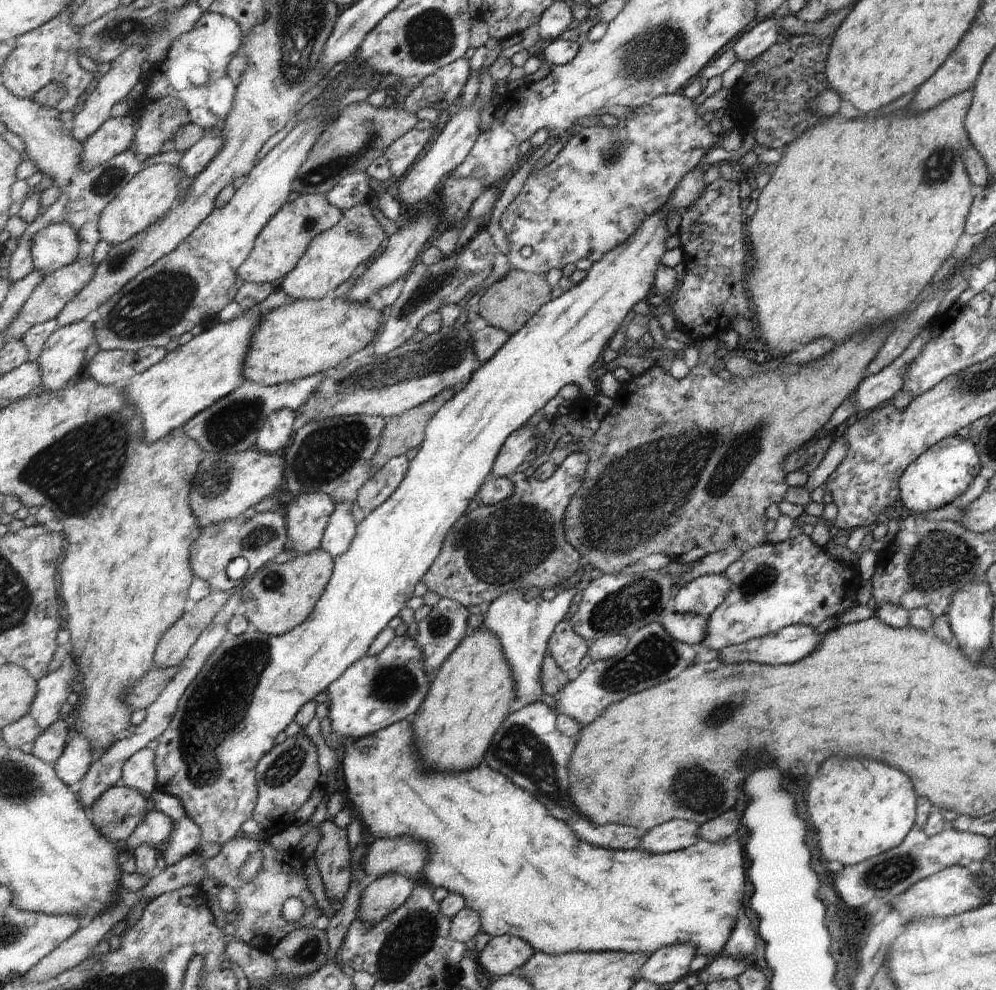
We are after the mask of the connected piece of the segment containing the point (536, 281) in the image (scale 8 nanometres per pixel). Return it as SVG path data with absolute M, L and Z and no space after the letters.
M510 270L502 279L493 283L479 300L476 308L477 314L481 316L488 325L496 327L511 335L518 334L527 322L531 321L544 305L553 301L552 286L549 286L547 278L543 274L531 274L525 271Z

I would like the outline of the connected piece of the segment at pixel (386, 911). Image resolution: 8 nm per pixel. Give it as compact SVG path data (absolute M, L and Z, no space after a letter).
M385 874L365 887L358 918L375 924L394 914L414 894L417 883L403 874Z

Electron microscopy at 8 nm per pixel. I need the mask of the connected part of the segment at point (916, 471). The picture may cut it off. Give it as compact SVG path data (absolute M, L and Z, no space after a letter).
M954 435L943 438L928 450L925 450L914 462L911 462L897 480L899 500L908 512L924 514L954 502L967 486L979 475L979 458L975 446L963 438Z

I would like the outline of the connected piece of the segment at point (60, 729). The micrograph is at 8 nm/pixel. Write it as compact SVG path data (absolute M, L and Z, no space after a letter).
M59 720L37 738L31 754L53 765L63 756L70 737L71 731L67 724Z

